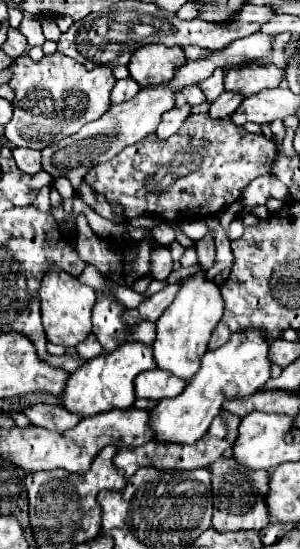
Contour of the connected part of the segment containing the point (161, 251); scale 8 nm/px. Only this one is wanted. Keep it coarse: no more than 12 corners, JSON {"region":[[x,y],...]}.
{"region":[[166,246],[152,250],[152,276],[172,272],[172,256]]}

